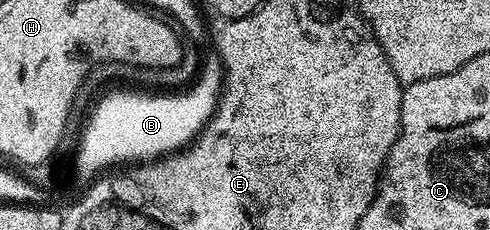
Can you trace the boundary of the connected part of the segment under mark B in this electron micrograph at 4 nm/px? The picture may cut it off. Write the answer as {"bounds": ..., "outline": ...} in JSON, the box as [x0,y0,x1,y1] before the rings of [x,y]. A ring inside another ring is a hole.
{"bounds":[75,56,224,185],"outline":[[[206,56],[202,60],[198,77],[186,89],[168,93],[142,93],[129,89],[115,89],[106,92],[103,95],[106,96],[98,101],[79,143],[75,157],[76,179],[83,183],[82,185],[87,185],[106,169],[118,165],[154,161],[158,157],[166,156],[187,146],[194,137],[200,134],[212,117],[224,85],[224,69],[220,58],[212,56],[209,58]]]}

